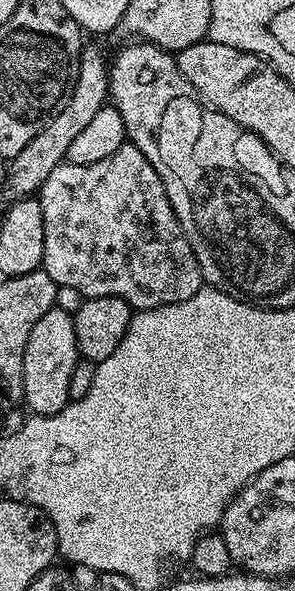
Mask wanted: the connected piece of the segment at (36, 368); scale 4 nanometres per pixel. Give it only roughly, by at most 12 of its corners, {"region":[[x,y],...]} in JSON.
{"region":[[53,307],[25,346],[23,404],[62,412],[80,362],[73,316]]}

